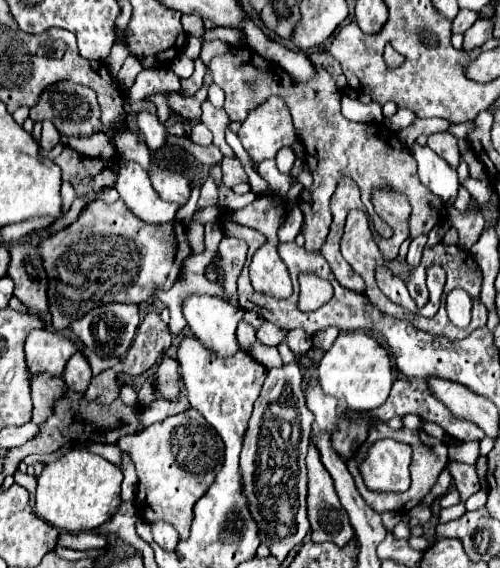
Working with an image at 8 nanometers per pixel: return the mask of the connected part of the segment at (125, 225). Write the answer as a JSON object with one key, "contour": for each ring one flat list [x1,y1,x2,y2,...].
{"contour":[[117,199,115,203,103,203,103,201,93,201,85,211,83,215,79,215,79,219,75,223,71,223,69,227,49,235,47,239,41,241,39,245,39,255,41,255,41,261,45,265,45,271,47,271,47,297,49,297,49,313,51,313,51,321,53,321,53,327,57,331,65,331,75,319,81,319,85,313,89,313,91,309,97,309,101,305,107,305,107,303,133,303,133,305,139,305,143,301,147,301,151,295,155,295,155,291,167,291,171,285,173,285,173,267,179,269,183,259,191,255,191,249,187,245,187,235,185,235,185,229,179,225,179,223,165,223,165,225,151,225,151,223,145,223,141,221,139,217,129,217,133,213,129,213,127,209,127,217,121,217,121,199]]}

